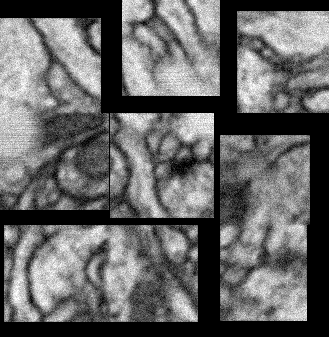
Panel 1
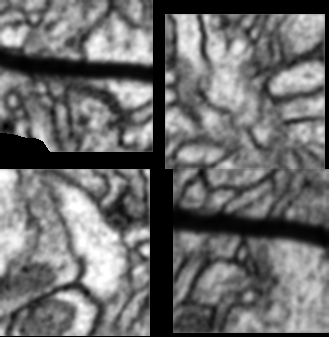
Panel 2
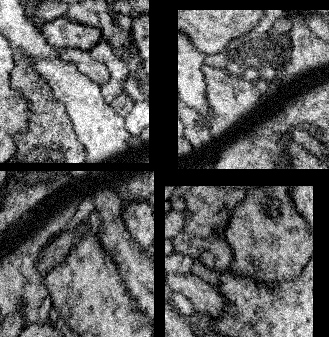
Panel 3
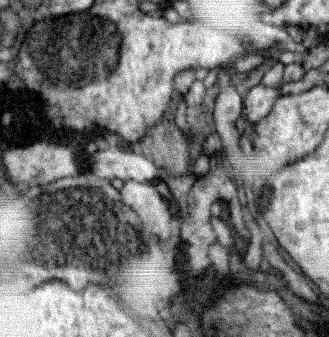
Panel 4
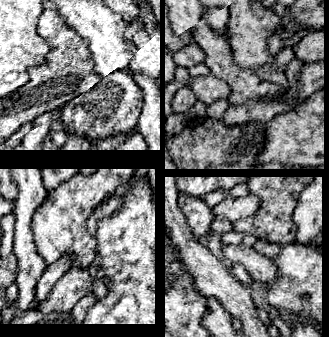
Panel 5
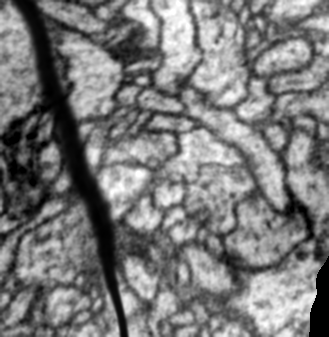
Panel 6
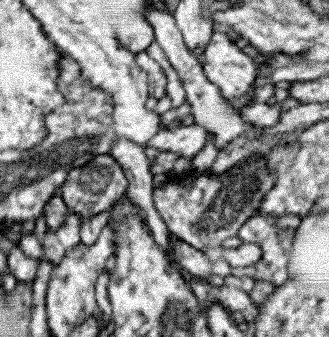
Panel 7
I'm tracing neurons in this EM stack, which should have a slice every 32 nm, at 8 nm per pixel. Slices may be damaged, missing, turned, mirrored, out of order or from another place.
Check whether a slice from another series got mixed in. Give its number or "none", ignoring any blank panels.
4

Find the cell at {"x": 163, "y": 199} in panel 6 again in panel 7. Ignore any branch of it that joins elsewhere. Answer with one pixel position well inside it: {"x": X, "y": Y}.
{"x": 242, "y": 257}

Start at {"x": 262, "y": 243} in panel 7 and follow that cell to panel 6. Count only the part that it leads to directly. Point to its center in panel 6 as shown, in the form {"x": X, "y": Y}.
{"x": 222, "y": 183}

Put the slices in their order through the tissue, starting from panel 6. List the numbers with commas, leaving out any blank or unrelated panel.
6, 2, 3, 5, 1, 7

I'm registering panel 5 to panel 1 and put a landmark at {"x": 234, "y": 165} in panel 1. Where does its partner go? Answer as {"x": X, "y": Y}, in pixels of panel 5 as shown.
{"x": 262, "y": 97}

